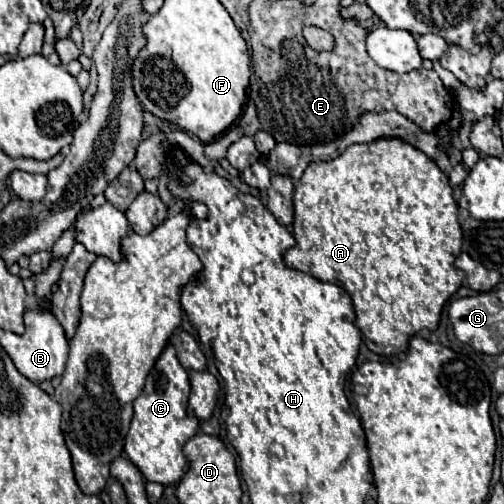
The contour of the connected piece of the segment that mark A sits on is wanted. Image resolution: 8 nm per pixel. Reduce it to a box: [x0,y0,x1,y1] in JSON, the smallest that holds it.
[283,137,463,355]

